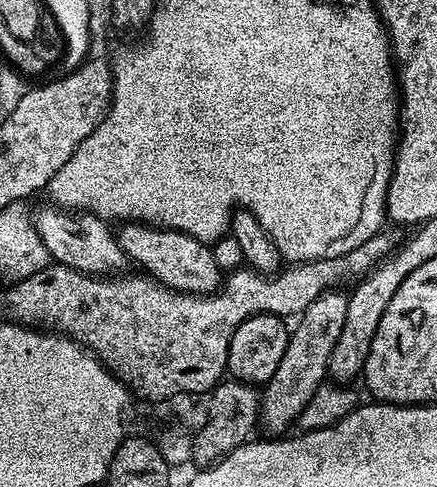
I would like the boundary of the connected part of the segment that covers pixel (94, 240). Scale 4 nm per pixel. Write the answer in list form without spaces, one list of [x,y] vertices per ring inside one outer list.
[[[50,208],[51,210],[34,211],[33,225],[35,231],[41,236],[43,246],[48,252],[52,263],[68,266],[74,270],[80,270],[82,274],[93,274],[107,276],[112,272],[119,272],[124,269],[123,265],[128,265],[127,254],[121,248],[119,239],[114,229],[110,230],[108,223],[99,218],[96,214],[86,212],[72,212],[62,208]]]

